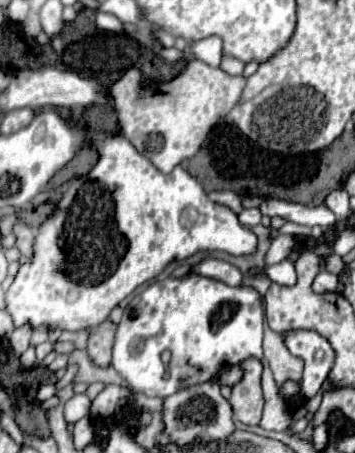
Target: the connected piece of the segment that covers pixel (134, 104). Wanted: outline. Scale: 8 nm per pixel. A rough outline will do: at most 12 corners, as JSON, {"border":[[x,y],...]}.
{"border":[[191,60],[109,86],[123,136],[163,174],[201,150],[245,76]]}

